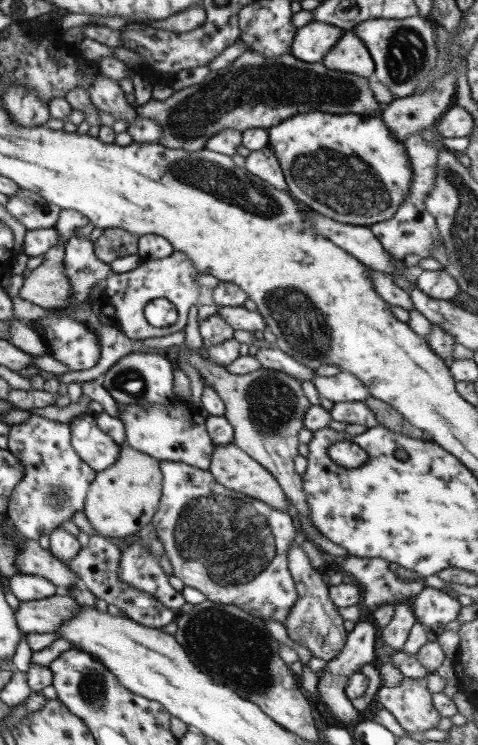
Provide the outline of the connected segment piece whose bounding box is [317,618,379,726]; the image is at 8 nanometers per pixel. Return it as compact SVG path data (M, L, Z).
M371 618L358 620L354 629L347 633L347 642L344 644L342 652L336 656L336 659L328 661L327 666L322 670L322 677L318 678L317 690L320 694L320 700L336 716L338 725L345 726L352 724L352 722L360 722L362 719L362 714L354 708L352 700L346 696L346 685L348 685L348 679L352 673L360 671L368 663L375 663L376 650L374 646L376 646L376 638L378 637L379 630Z

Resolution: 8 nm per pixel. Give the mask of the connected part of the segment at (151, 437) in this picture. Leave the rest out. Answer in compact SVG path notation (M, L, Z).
M117 403L121 413L121 422L125 427L126 443L143 454L149 455L158 461L182 462L208 470L215 443L206 431L206 418L193 406L190 408L175 406L155 405L149 410L131 405L124 407Z

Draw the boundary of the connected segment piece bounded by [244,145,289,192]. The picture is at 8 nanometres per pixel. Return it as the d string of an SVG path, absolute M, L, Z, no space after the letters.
M269 145L258 151L251 151L245 157L244 168L251 172L253 176L268 182L271 186L289 192L278 158Z

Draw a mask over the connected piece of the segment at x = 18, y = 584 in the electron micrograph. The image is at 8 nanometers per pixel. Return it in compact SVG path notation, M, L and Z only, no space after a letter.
M16 573L7 584L19 601L40 600L58 593L52 581L38 575Z

